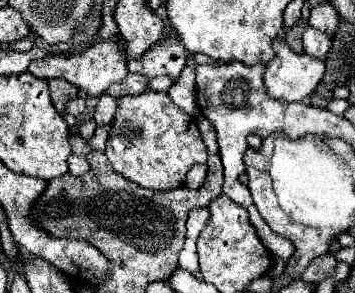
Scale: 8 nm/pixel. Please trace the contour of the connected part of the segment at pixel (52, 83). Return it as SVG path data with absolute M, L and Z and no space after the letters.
M48 79L48 87L50 87L52 103L58 109L58 113L64 113L66 103L70 99L78 97L78 87L74 87L72 83L68 83L66 79Z

